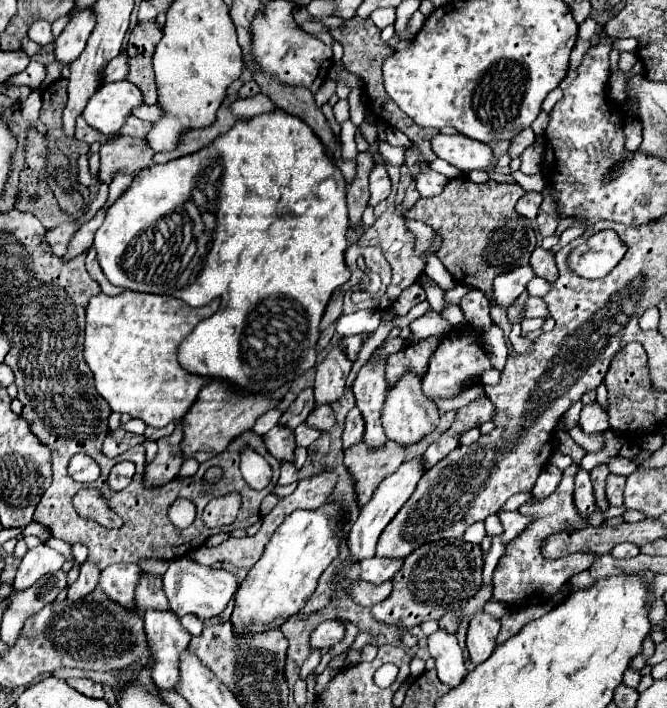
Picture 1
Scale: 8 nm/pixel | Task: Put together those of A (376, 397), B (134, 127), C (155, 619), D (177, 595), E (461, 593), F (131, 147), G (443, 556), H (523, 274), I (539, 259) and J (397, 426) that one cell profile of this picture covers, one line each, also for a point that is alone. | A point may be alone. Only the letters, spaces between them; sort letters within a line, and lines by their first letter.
A
B
C
D
E G
F
H
I
J

